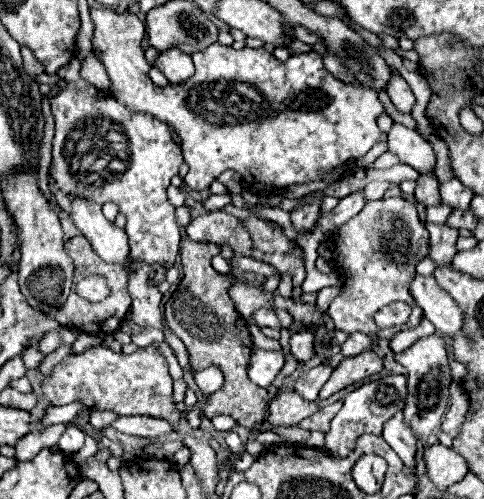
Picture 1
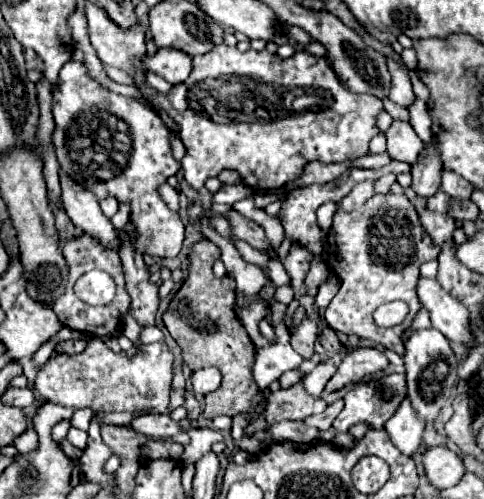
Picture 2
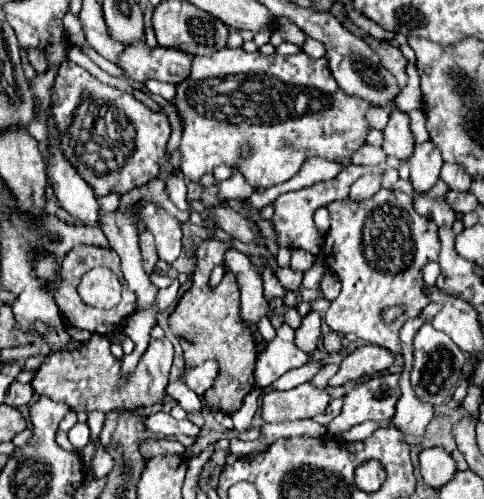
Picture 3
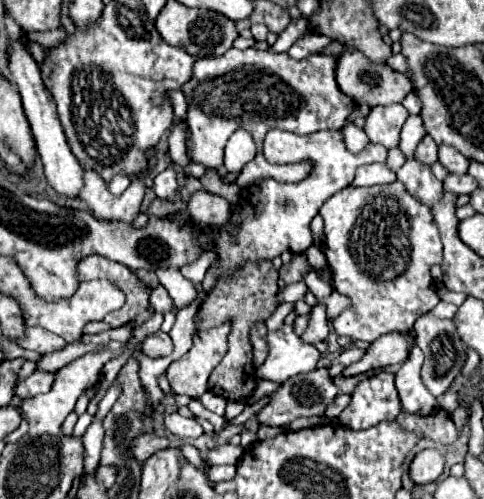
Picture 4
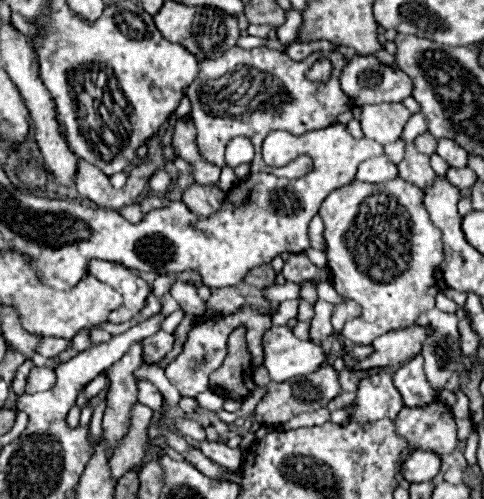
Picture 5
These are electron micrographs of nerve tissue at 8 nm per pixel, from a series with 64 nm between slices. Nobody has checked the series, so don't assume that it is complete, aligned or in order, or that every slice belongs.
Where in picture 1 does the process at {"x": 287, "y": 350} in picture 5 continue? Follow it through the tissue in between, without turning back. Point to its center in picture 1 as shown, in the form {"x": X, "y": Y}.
{"x": 264, "y": 366}

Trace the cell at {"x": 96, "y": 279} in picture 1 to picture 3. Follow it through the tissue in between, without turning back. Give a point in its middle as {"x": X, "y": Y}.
{"x": 100, "y": 288}

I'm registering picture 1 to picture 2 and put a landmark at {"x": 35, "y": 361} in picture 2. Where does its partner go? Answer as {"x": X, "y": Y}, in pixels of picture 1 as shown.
{"x": 35, "y": 361}

